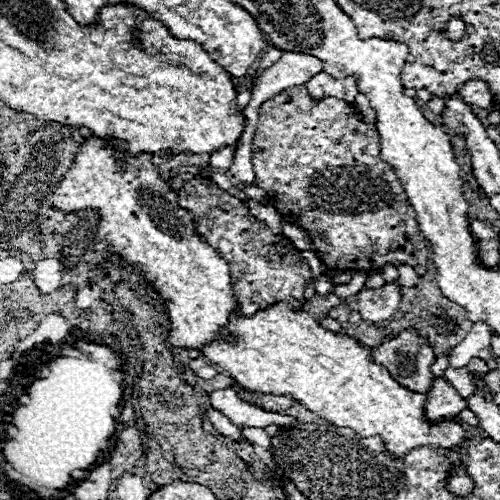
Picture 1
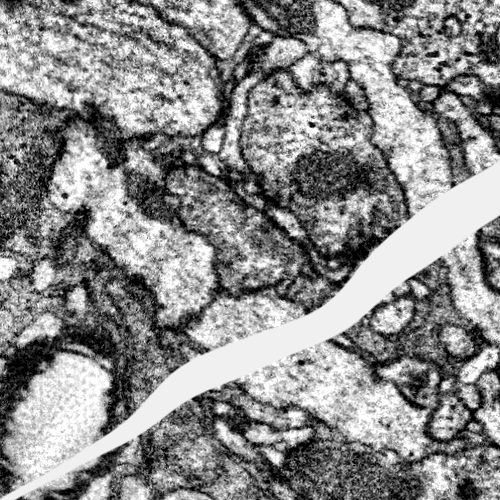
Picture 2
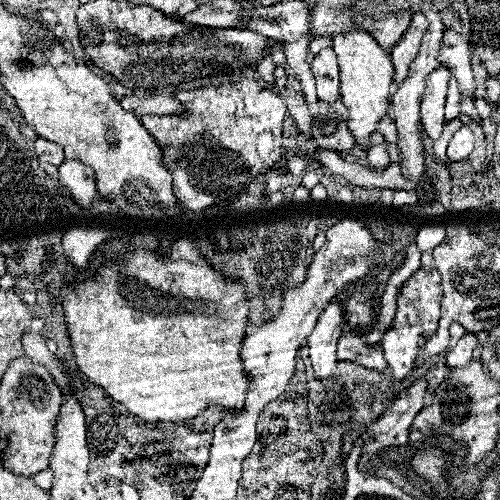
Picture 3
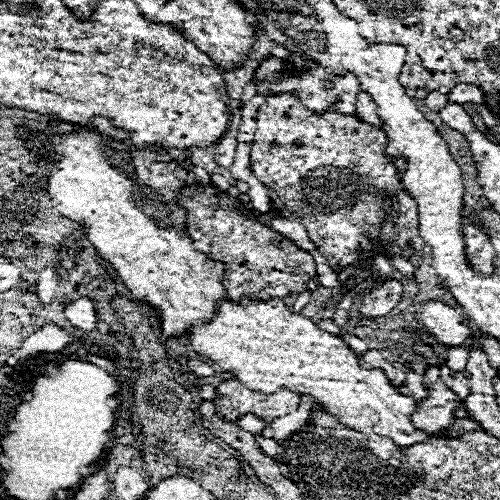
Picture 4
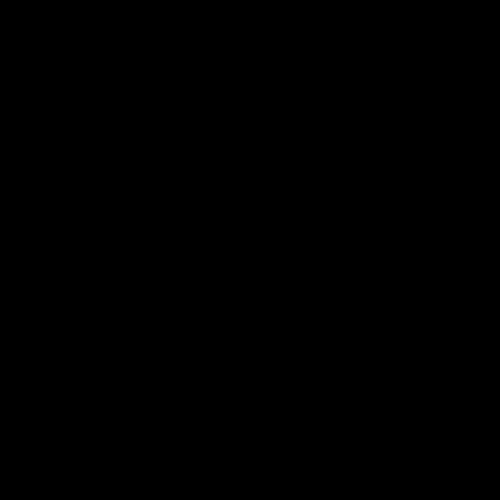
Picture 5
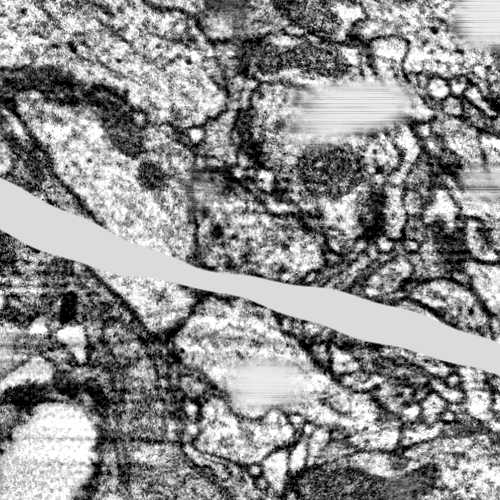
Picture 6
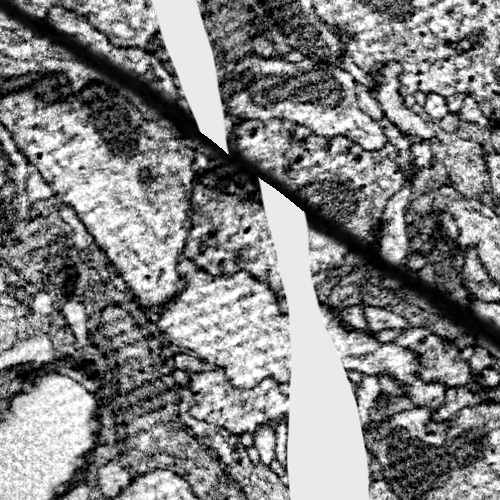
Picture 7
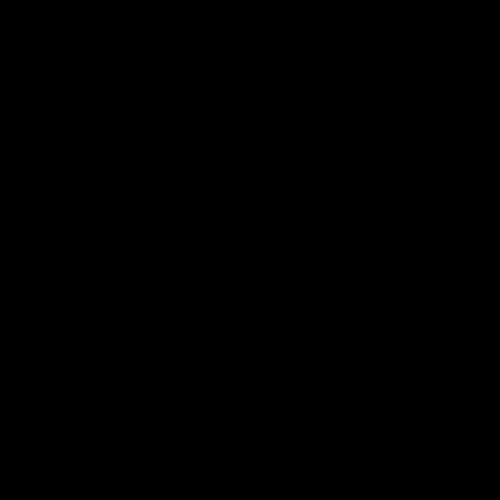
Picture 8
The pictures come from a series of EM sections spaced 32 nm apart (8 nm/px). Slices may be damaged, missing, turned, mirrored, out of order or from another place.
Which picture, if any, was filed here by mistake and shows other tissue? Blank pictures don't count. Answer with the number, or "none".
3

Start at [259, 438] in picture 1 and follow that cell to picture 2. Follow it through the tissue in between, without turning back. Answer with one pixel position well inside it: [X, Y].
[277, 459]

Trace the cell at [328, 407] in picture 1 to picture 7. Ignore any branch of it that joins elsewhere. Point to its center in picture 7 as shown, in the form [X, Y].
[234, 325]

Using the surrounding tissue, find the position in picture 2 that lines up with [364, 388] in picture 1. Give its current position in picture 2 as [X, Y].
[374, 402]

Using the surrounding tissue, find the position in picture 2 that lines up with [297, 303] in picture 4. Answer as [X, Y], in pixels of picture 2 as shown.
[288, 291]

